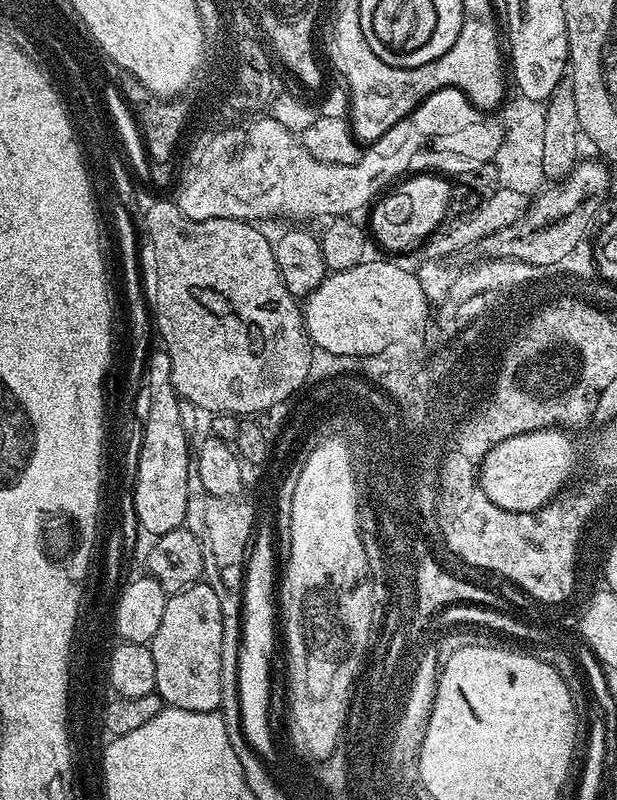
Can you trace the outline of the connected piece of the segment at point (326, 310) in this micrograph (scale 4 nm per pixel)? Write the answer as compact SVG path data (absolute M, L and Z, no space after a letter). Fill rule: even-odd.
M365 259L363 264L350 266L350 270L333 272L303 301L304 328L313 345L325 348L331 354L347 356L366 356L377 354L391 341L405 337L408 328L416 328L419 320L425 320L424 300L419 278L415 271L402 269L392 260Z

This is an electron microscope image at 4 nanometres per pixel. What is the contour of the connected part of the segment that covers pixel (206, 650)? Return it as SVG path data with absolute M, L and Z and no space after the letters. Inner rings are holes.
M211 583L192 584L165 599L162 623L158 625L158 634L154 634L150 647L154 654L155 693L167 707L195 712L215 712L219 709L222 702L222 658L225 653L222 650L222 606L218 606Z

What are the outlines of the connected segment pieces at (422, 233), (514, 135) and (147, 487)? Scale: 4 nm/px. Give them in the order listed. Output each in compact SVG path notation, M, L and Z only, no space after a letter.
M412 174L401 179L391 191L381 195L371 209L371 212L373 211L371 235L374 240L376 235L377 242L382 247L389 248L393 254L407 253L412 250L408 248L414 247L415 244L416 247L423 245L428 235L445 223L449 215L447 212L448 199L452 196L451 187L453 188L453 185L440 174Z
M521 96L505 97L499 108L488 113L488 119L496 121L500 128L500 141L494 149L493 157L487 160L479 160L475 168L453 171L446 168L443 175L453 179L455 183L462 183L474 190L480 196L491 195L494 189L506 189L517 191L530 196L537 193L545 176L542 168L543 148L543 115L540 115L540 106L537 101Z
M157 350L147 357L139 399L144 408L148 408L148 422L143 431L140 459L137 461L137 466L142 469L142 478L139 480L132 509L136 511L139 527L144 532L148 531L149 537L155 538L170 534L170 530L185 527L189 495L187 480L190 477L190 434L182 426L182 418L178 415L180 397L176 395L176 388L172 385L168 352Z

